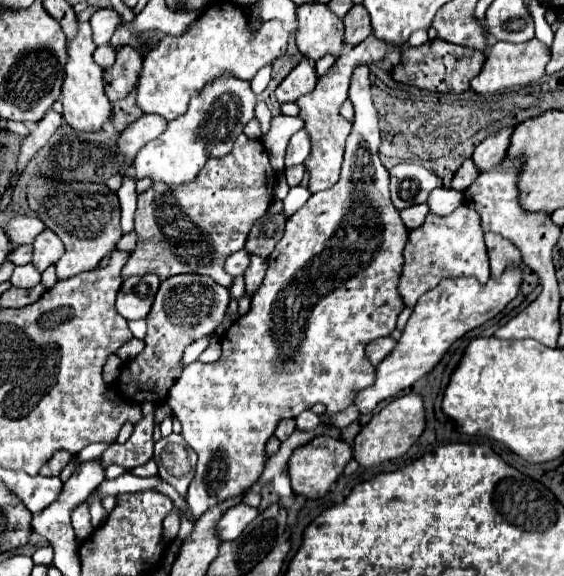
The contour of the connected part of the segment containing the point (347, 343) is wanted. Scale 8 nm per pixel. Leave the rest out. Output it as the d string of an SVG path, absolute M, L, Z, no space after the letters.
M357 65L353 75L351 75L351 87L349 87L349 99L353 101L355 107L355 117L353 117L353 131L347 137L347 147L345 147L345 161L343 161L343 169L341 169L341 177L335 183L333 189L327 191L319 191L315 195L311 195L311 199L295 213L287 219L285 225L285 233L279 239L275 251L269 255L267 261L267 275L263 279L263 285L259 287L259 291L253 295L251 299L251 311L245 317L239 317L221 337L221 347L223 353L219 357L219 361L203 365L201 361L195 361L191 365L187 365L181 373L181 377L175 381L175 385L171 387L171 393L167 397L167 405L171 407L173 415L181 421L183 425L183 437L185 441L197 451L199 461L197 461L197 471L195 471L195 479L189 485L189 493L187 493L187 505L193 513L195 519L199 519L205 511L209 511L211 507L219 505L221 501L233 499L235 495L241 495L243 491L247 491L263 473L265 465L267 465L267 453L265 453L265 445L269 441L269 437L273 435L277 423L281 419L287 417L297 417L301 411L305 411L307 407L315 405L315 403L323 403L327 407L327 413L335 415L343 409L347 409L353 401L353 393L371 385L375 381L375 367L367 361L365 357L365 345L371 339L379 339L379 337L387 337L393 329L395 329L395 321L397 315L403 311L403 301L397 293L397 279L401 275L401 265L403 265L403 245L407 239L407 227L403 225L399 211L393 207L391 199L389 199L389 173L383 167L381 159L379 159L379 127L377 127L377 111L371 103L371 93L369 93L371 81L369 81L369 69L367 65Z

